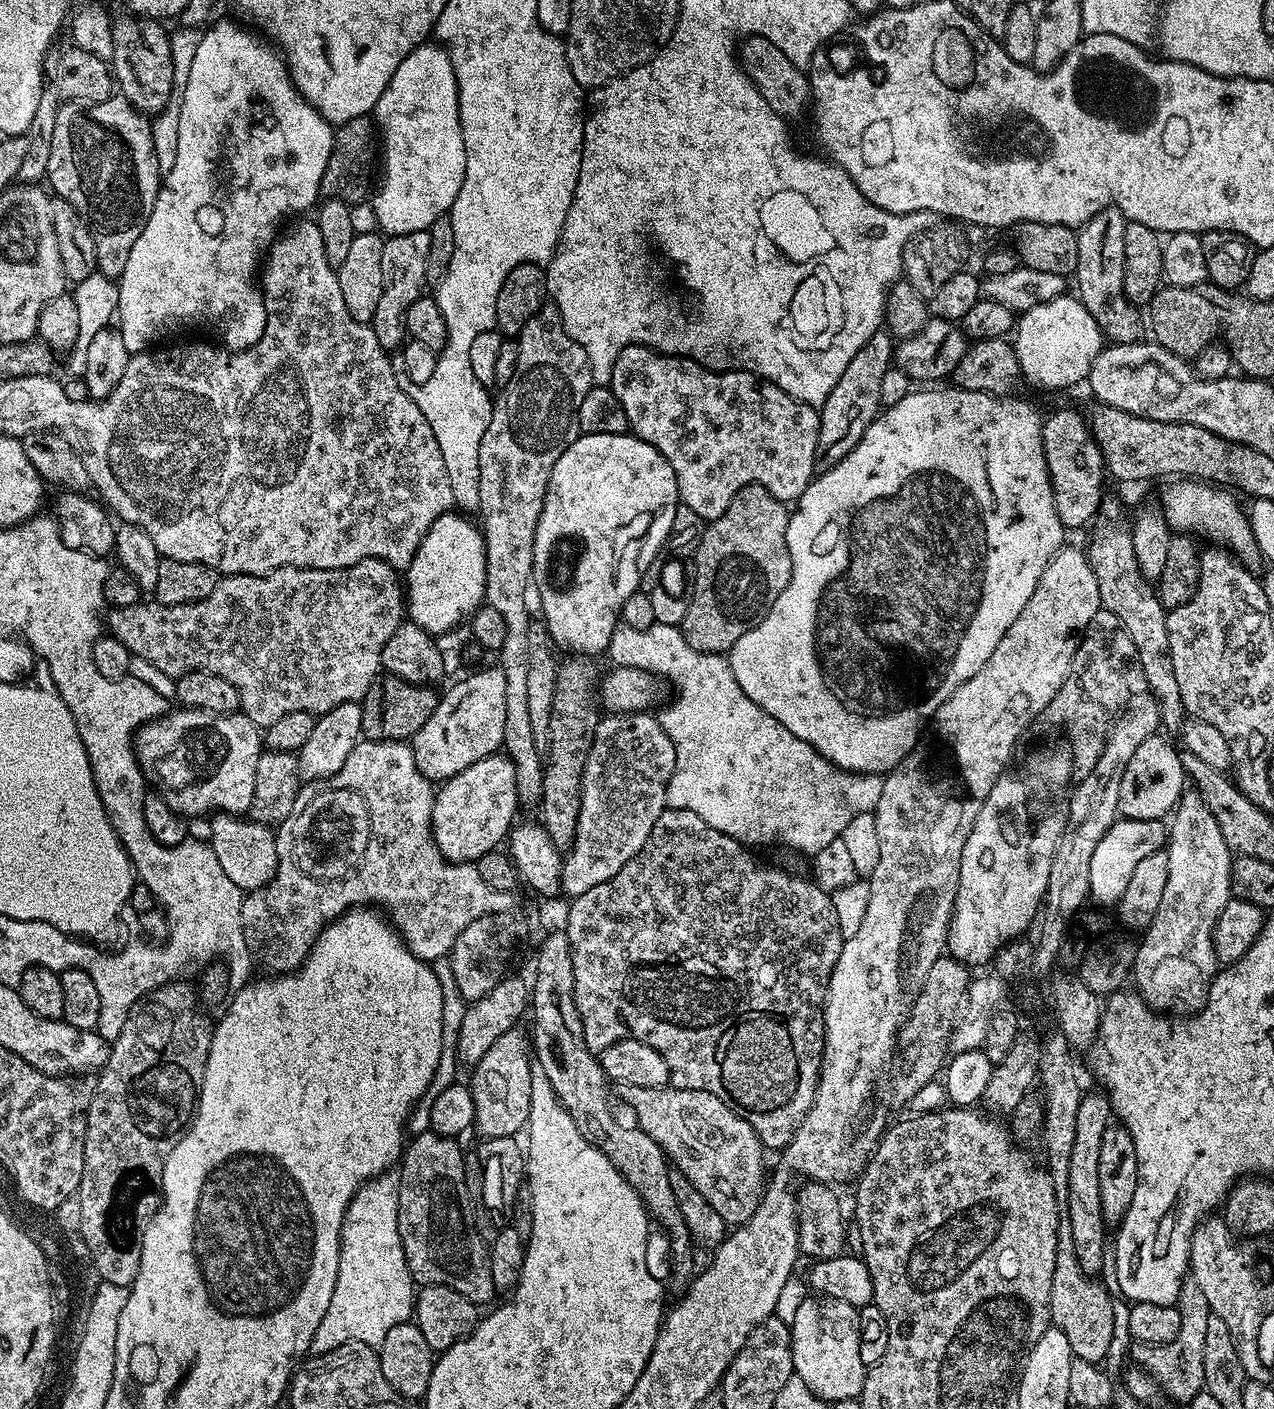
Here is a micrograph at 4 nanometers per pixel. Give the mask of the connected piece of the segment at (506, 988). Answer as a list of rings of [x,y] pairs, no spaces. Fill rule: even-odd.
[[[505,975],[497,980],[496,984],[482,998],[471,1001],[467,1005],[468,1008],[464,1012],[464,1017],[460,1020],[460,1025],[456,1028],[456,1037],[443,1041],[441,1050],[441,1058],[437,1064],[435,1076],[431,1079],[431,1087],[436,1090],[448,1090],[453,1086],[452,1079],[456,1076],[456,1067],[459,1064],[471,1066],[482,1058],[482,1054],[486,1054],[486,1050],[497,1045],[500,1035],[519,1018],[525,1015],[526,1005],[529,1003],[528,996],[530,990],[523,985],[521,977]],[[524,1003],[525,1008],[524,1008]]]

